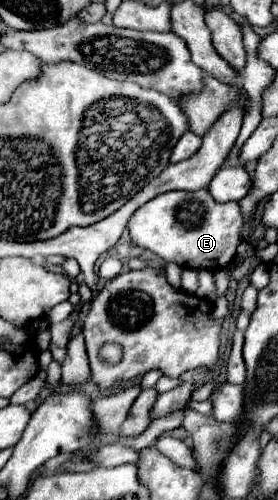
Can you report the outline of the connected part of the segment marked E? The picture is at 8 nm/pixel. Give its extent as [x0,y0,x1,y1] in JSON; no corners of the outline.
[128,188,244,270]

